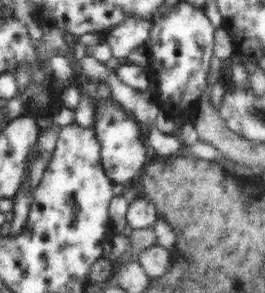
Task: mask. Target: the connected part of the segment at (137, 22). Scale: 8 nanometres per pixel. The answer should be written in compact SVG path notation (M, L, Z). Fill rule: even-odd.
M136 16L125 17L118 27L113 27L112 31L109 31L106 36L107 45L115 58L126 61L130 51L144 46L144 43L148 41L151 29L151 20Z

